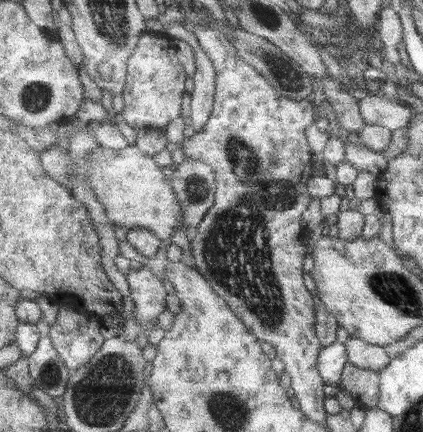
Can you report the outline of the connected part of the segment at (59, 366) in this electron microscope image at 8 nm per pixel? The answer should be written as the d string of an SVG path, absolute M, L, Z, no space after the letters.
M42 336L36 352L29 356L29 365L35 386L50 396L64 396L72 370L59 355L52 337Z

